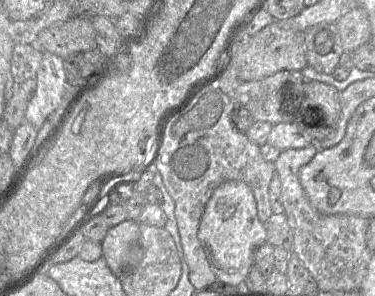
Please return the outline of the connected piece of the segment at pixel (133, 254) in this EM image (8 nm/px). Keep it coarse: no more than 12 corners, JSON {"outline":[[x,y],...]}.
{"outline":[[139,223],[108,229],[101,247],[114,274],[140,262]]}

